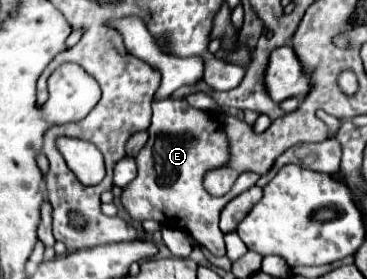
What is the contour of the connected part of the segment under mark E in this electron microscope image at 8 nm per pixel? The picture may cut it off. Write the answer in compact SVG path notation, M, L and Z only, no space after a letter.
M169 97L153 103L149 135L149 141L135 157L137 177L121 191L123 209L131 219L139 223L153 219L161 225L183 229L195 237L199 245L207 247L215 257L225 255L223 231L219 229L219 213L233 197L255 185L259 175L253 171L243 171L227 195L211 197L203 189L201 181L209 169L215 169L229 159L227 139L219 121L211 113L193 109L183 99Z

